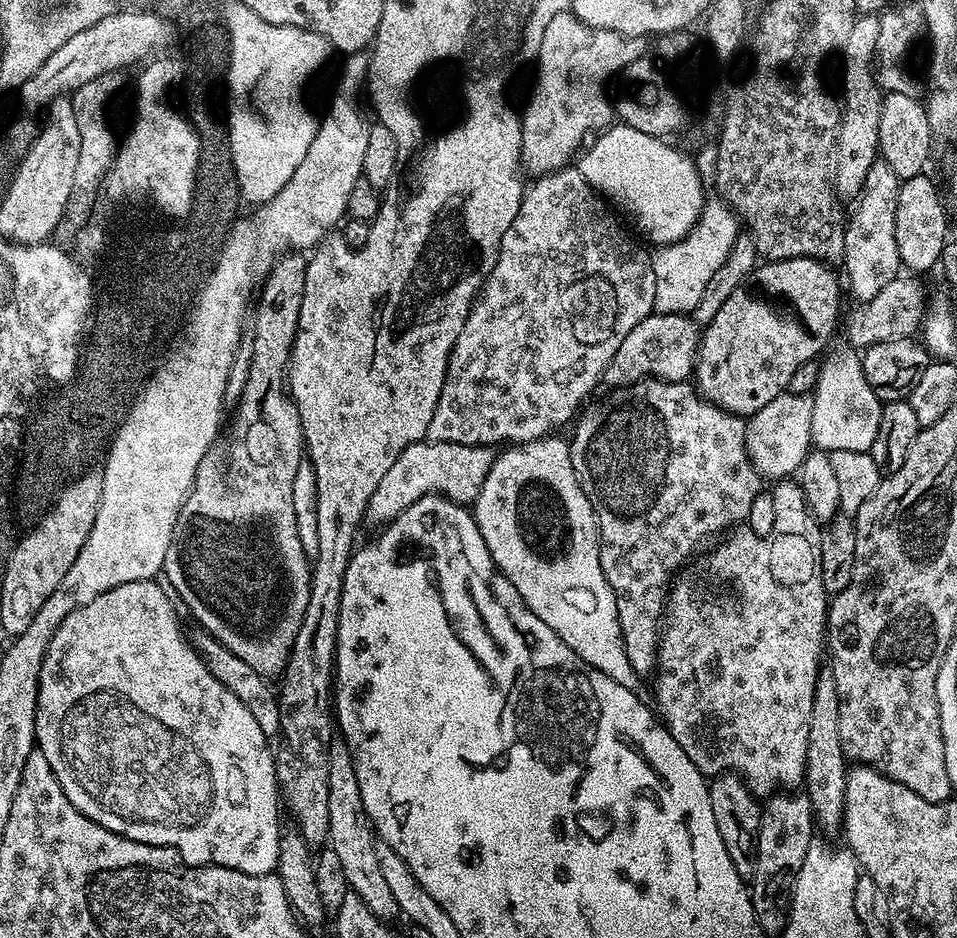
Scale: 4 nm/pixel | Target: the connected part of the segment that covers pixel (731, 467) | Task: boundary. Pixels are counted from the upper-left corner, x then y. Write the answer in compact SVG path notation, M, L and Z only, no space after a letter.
M649 378L639 380L636 384L617 387L609 392L612 393L605 400L598 401L593 408L585 407L582 415L575 421L575 424L577 423L576 433L570 436L572 469L596 515L596 525L600 531L602 574L606 574L606 582L610 582L610 590L614 590L614 598L618 606L618 626L622 626L622 642L626 646L626 658L630 658L630 666L634 666L637 677L644 678L644 675L647 672L649 675L656 666L656 650L660 642L662 617L666 611L670 581L674 574L679 573L685 567L685 565L683 566L684 559L691 554L692 547L703 536L712 536L715 532L720 531L723 533L725 530L747 521L754 498L761 495L762 477L753 466L752 459L748 457L748 447L746 446L748 430L745 417L736 416L733 412L727 412L716 404L711 404L696 391L691 383Z

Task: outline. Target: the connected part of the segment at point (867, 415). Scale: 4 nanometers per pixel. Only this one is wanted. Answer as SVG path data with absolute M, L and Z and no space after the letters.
M851 346L843 347L836 349L833 347L823 357L820 366L818 382L812 396L814 410L814 418L810 424L812 443L826 453L838 450L871 453L878 438L878 430L882 426L884 404L874 394L870 382L866 382L861 353Z

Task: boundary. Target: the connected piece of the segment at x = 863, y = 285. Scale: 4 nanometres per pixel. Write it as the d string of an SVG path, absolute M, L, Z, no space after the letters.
M877 162L870 166L866 174L866 182L861 190L844 230L844 258L842 267L848 271L846 284L852 287L857 301L863 302L874 298L894 278L901 275L902 265L898 250L898 234L896 219L898 218L898 198L900 197L900 180L898 174L885 162Z

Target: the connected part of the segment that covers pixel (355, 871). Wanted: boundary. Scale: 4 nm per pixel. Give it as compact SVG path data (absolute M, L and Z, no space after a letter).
M334 738L328 747L328 769L330 770L330 830L327 843L342 861L342 870L346 873L349 889L363 902L366 908L384 922L391 921L398 909L394 896L382 876L378 855L375 853L377 836L374 833L372 819L366 814L362 802L362 790L358 790L358 774L354 770L352 755L347 739Z

